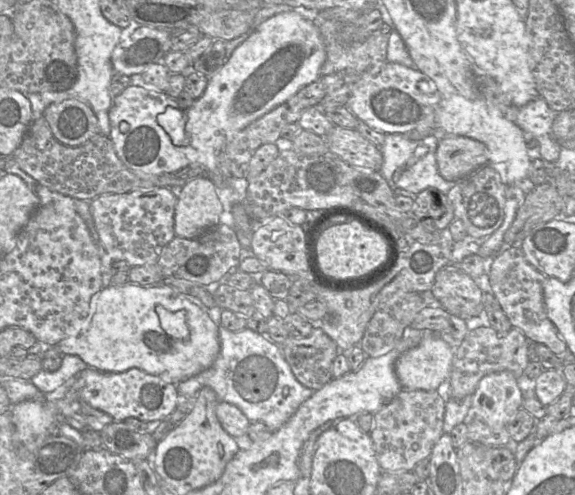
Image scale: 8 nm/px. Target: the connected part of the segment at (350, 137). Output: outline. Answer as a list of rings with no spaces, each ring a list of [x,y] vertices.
[[[334,126],[324,138],[329,154],[353,167],[380,171],[383,163],[380,148],[355,129]]]

